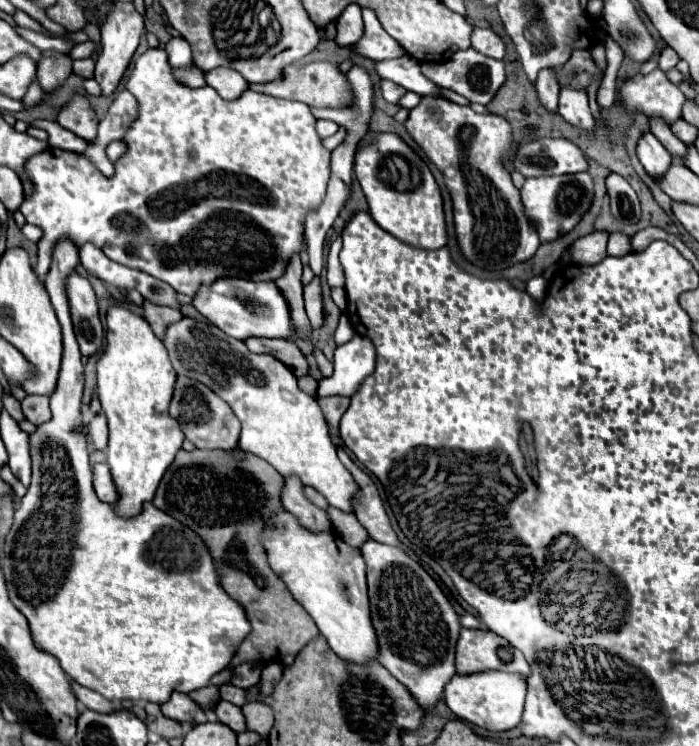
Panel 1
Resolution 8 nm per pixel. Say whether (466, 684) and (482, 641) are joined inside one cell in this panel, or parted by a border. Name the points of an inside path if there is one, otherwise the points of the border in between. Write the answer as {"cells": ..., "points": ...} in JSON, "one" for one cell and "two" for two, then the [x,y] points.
{"cells":"two","points":[[456,674],[467,675],[486,671],[503,671],[511,674],[518,674],[523,676],[523,678],[527,679]]}

